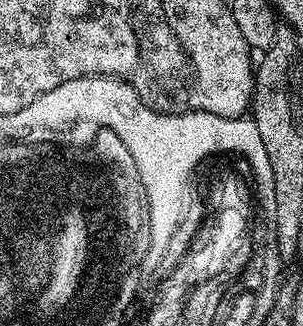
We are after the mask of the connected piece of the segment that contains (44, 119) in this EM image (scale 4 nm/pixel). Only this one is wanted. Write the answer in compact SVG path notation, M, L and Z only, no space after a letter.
M82 77L69 79L69 83L61 83L61 87L53 87L53 91L45 91L21 114L22 120L27 120L31 129L59 129L62 125L71 125L74 121L88 121L91 127L108 129L129 147L129 155L133 155L133 163L137 163L137 171L141 175L141 183L147 181L145 195L151 197L171 197L171 209L179 209L179 201L183 201L183 181L187 180L191 165L211 150L234 149L242 150L254 162L258 170L259 188L263 197L273 199L273 171L269 168L269 155L265 152L265 143L257 131L257 123L247 115L241 117L222 117L212 113L158 113L149 108L133 91L131 85L126 85L118 77Z

